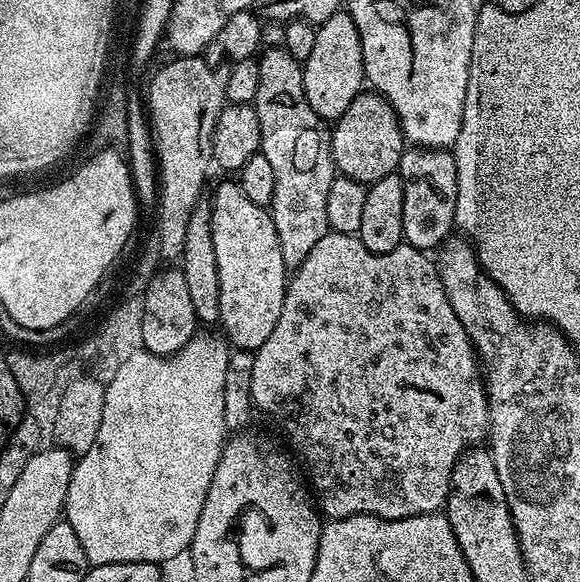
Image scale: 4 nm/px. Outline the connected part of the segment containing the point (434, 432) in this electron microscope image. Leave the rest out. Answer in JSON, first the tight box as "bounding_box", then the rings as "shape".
{"bounding_box":[251,231,488,520],"shape":[[[328,231],[327,236],[321,238],[313,250],[309,250],[305,262],[301,262],[301,266],[290,273],[285,302],[281,306],[281,318],[277,318],[273,334],[269,334],[269,338],[265,338],[263,345],[253,353],[251,403],[258,411],[260,408],[265,415],[272,416],[287,431],[292,446],[299,451],[311,475],[310,491],[322,515],[331,520],[344,520],[346,516],[379,516],[382,520],[400,520],[440,511],[451,492],[451,472],[455,468],[455,461],[468,446],[482,445],[479,443],[482,440],[484,443],[488,435],[487,394],[475,345],[465,334],[445,294],[432,257],[430,260],[427,256],[430,255],[406,242],[391,252],[370,252],[359,241],[358,235]]]}

